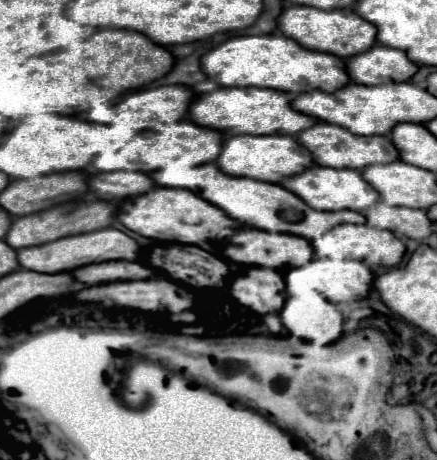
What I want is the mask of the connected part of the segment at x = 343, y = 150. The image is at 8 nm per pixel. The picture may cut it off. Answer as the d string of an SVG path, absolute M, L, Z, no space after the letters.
M319 122L307 130L301 130L297 138L299 142L303 142L303 146L307 146L307 150L311 150L311 154L315 154L315 162L319 166L363 170L371 164L389 164L399 160L399 150L391 142L391 136L357 136L341 126L327 122Z

